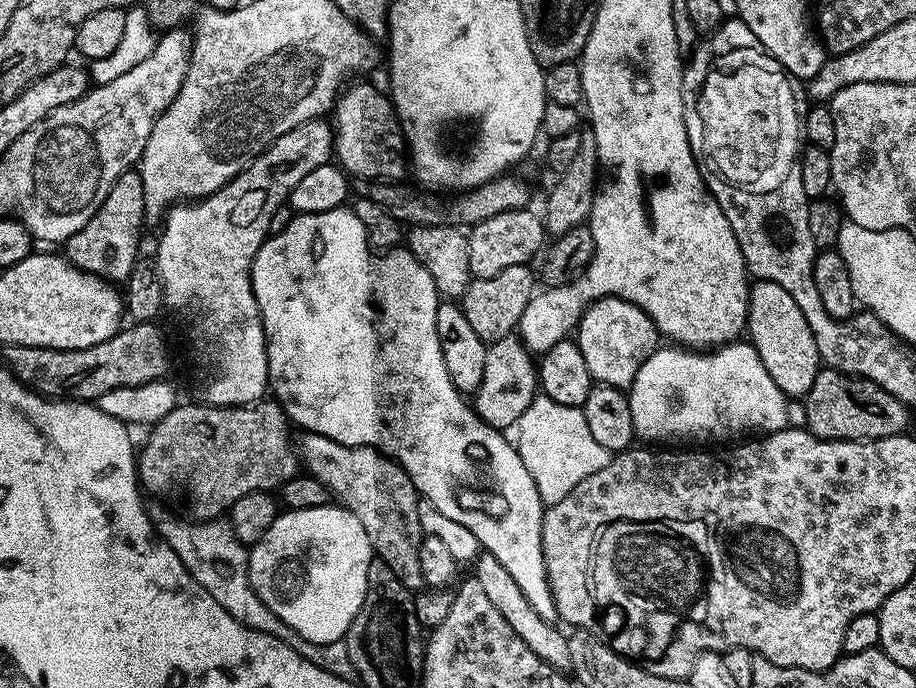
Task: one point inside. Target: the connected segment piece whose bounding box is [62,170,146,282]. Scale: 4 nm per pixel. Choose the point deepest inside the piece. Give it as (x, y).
(106, 247)

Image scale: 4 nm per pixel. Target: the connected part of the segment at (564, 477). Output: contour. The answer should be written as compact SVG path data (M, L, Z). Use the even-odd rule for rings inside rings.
M538 394L530 406L526 406L526 414L522 414L514 426L515 432L516 451L520 453L526 470L530 470L530 478L534 478L534 486L538 486L538 494L545 506L562 502L562 498L582 482L582 478L598 474L598 470L611 462L614 455L590 435L583 407L562 406L543 394Z

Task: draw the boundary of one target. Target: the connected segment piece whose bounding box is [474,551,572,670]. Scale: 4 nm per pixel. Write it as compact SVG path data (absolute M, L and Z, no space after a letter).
M481 551L474 561L474 567L476 567L474 579L482 585L482 590L490 598L490 603L497 608L498 614L502 614L502 618L506 618L506 622L510 622L510 630L514 630L514 634L518 634L518 638L522 638L522 642L526 642L526 646L530 646L530 650L534 650L534 654L538 654L538 658L542 658L542 662L546 662L551 668L571 669L568 636L560 633L555 628L557 625L553 621L544 620L542 614L537 614L534 606L530 606L530 602L526 602L526 594L522 594L518 582L514 582L514 578L510 578L506 566L502 566L502 562L498 562L498 558L494 558L494 554Z

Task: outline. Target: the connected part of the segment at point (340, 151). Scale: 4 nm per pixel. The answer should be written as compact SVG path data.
M351 84L341 91L330 112L335 163L343 168L349 177L361 176L359 179L364 182L399 181L400 175L406 172L406 145L404 137L398 131L396 113L389 97L385 93L383 96L372 84Z

